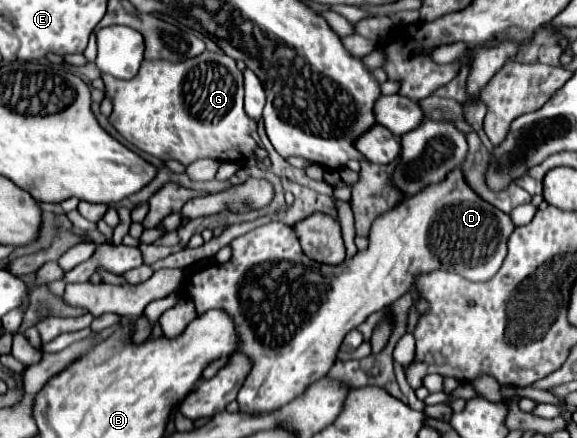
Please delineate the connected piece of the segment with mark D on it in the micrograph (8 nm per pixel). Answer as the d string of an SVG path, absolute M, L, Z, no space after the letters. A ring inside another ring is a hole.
M458 165L444 177L444 181L424 187L422 191L400 201L394 209L378 215L368 233L368 247L340 265L316 263L314 275L314 261L302 253L292 227L272 221L242 237L236 237L230 243L232 257L228 263L210 263L206 269L192 273L186 279L186 293L194 301L198 313L208 309L224 309L234 319L236 331L242 339L238 351L246 353L254 363L236 401L240 411L260 415L280 409L282 405L300 397L302 391L314 381L326 377L328 369L336 361L336 353L346 333L364 323L368 315L382 311L386 305L400 299L404 293L412 289L416 291L416 279L420 273L442 269L458 273L470 281L488 281L494 277L506 259L506 243L512 231L514 223L510 215L484 201L466 183L462 165Z

